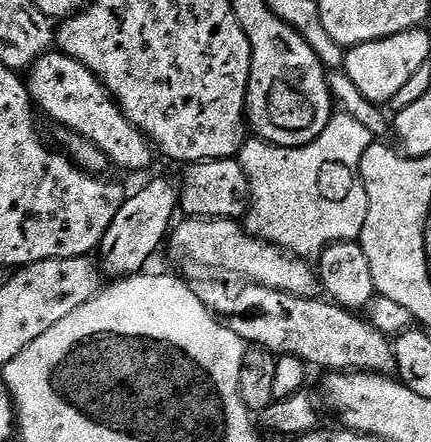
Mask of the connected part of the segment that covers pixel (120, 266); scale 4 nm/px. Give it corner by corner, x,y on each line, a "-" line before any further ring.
158,177
155,181
148,182
139,193
131,192
120,207
120,211
116,211
116,219
112,219
112,227
108,227
108,231
102,240
100,246
100,254
102,253
102,257
100,256
100,268
103,274
110,276
111,273
111,278
114,279
125,279
141,274
143,270
145,270
142,268
149,263
150,256
152,256
161,245
163,248
164,242
171,232
172,222
175,220
174,212
177,214
179,209
179,186
175,184
175,182
173,185
166,177

